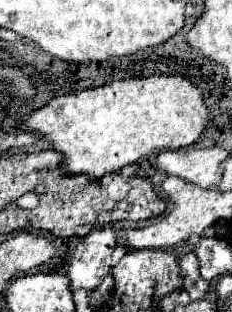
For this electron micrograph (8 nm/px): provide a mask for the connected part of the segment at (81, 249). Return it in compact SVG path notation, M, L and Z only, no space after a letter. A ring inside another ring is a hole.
M93 228L75 248L69 262L69 290L95 290L109 272L111 254L117 246L117 236L111 228Z

